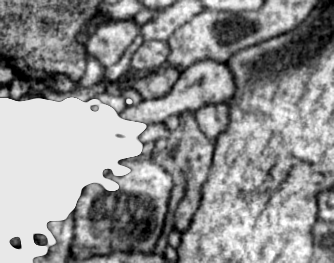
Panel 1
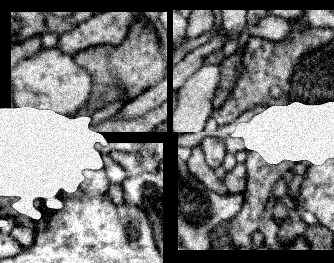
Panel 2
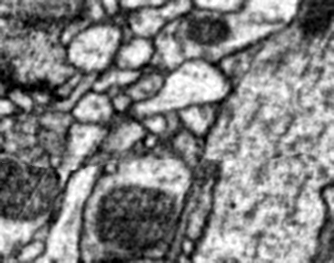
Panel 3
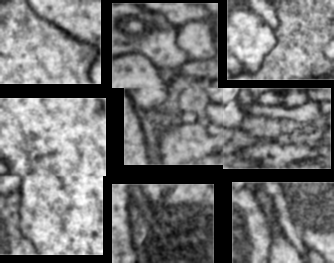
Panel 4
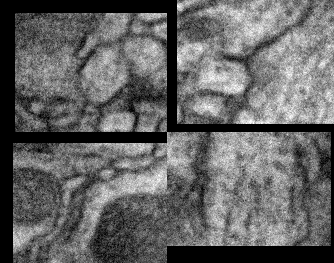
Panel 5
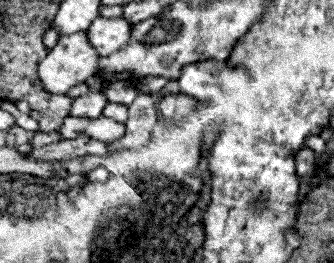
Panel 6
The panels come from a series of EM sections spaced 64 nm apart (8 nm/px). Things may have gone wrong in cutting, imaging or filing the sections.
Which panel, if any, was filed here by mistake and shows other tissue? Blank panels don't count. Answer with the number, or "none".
2

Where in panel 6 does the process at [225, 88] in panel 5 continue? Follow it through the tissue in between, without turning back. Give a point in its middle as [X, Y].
[205, 81]

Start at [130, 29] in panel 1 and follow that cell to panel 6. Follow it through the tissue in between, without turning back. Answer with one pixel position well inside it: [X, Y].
[73, 62]

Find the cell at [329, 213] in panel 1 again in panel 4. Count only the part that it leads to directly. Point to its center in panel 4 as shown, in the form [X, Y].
[8, 183]

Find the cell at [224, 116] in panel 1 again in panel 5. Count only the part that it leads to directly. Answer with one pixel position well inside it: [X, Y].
[204, 105]

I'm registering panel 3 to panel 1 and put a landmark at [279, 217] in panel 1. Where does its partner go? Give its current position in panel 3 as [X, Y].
[289, 216]

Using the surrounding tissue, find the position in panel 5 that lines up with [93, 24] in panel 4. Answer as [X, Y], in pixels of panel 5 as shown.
[247, 29]

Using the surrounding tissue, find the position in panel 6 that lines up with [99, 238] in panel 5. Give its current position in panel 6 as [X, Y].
[101, 232]

